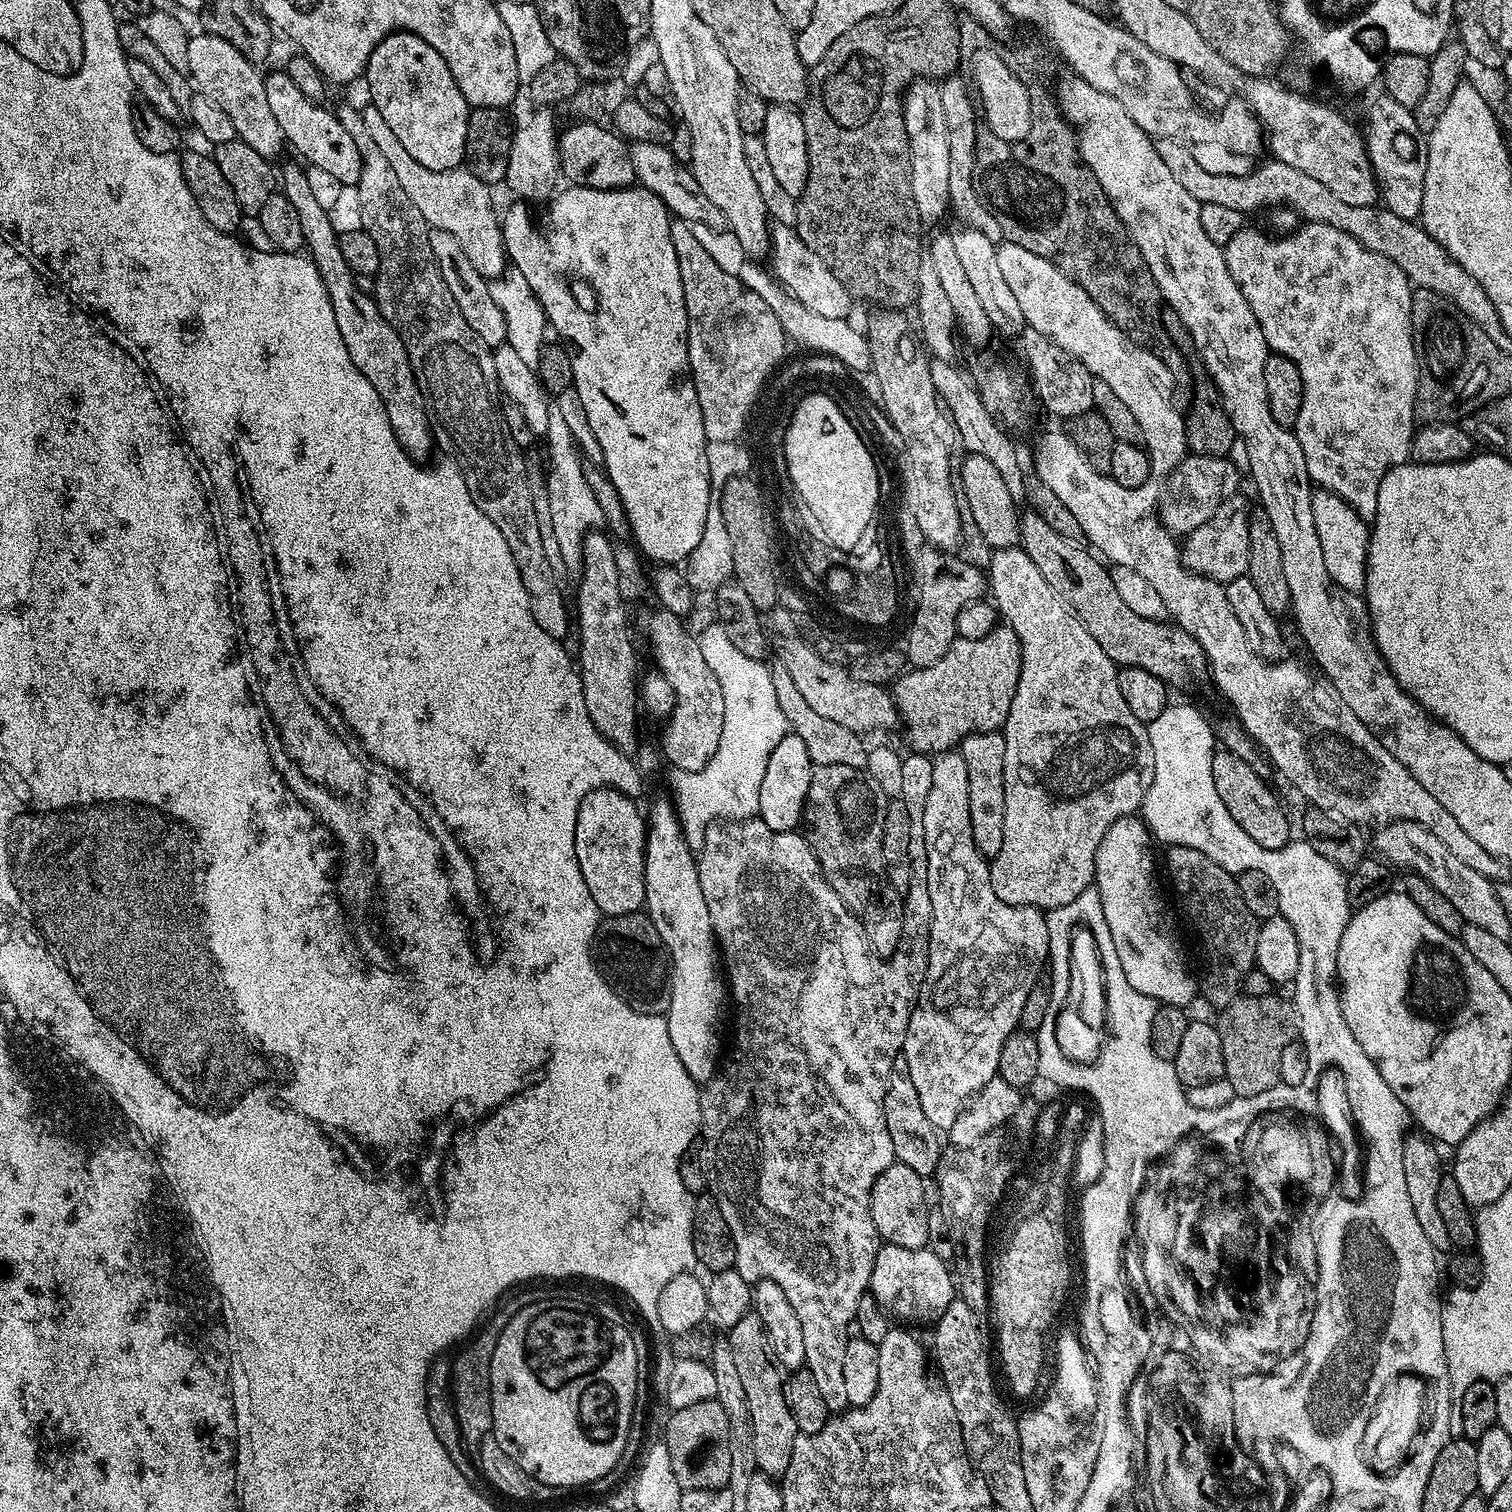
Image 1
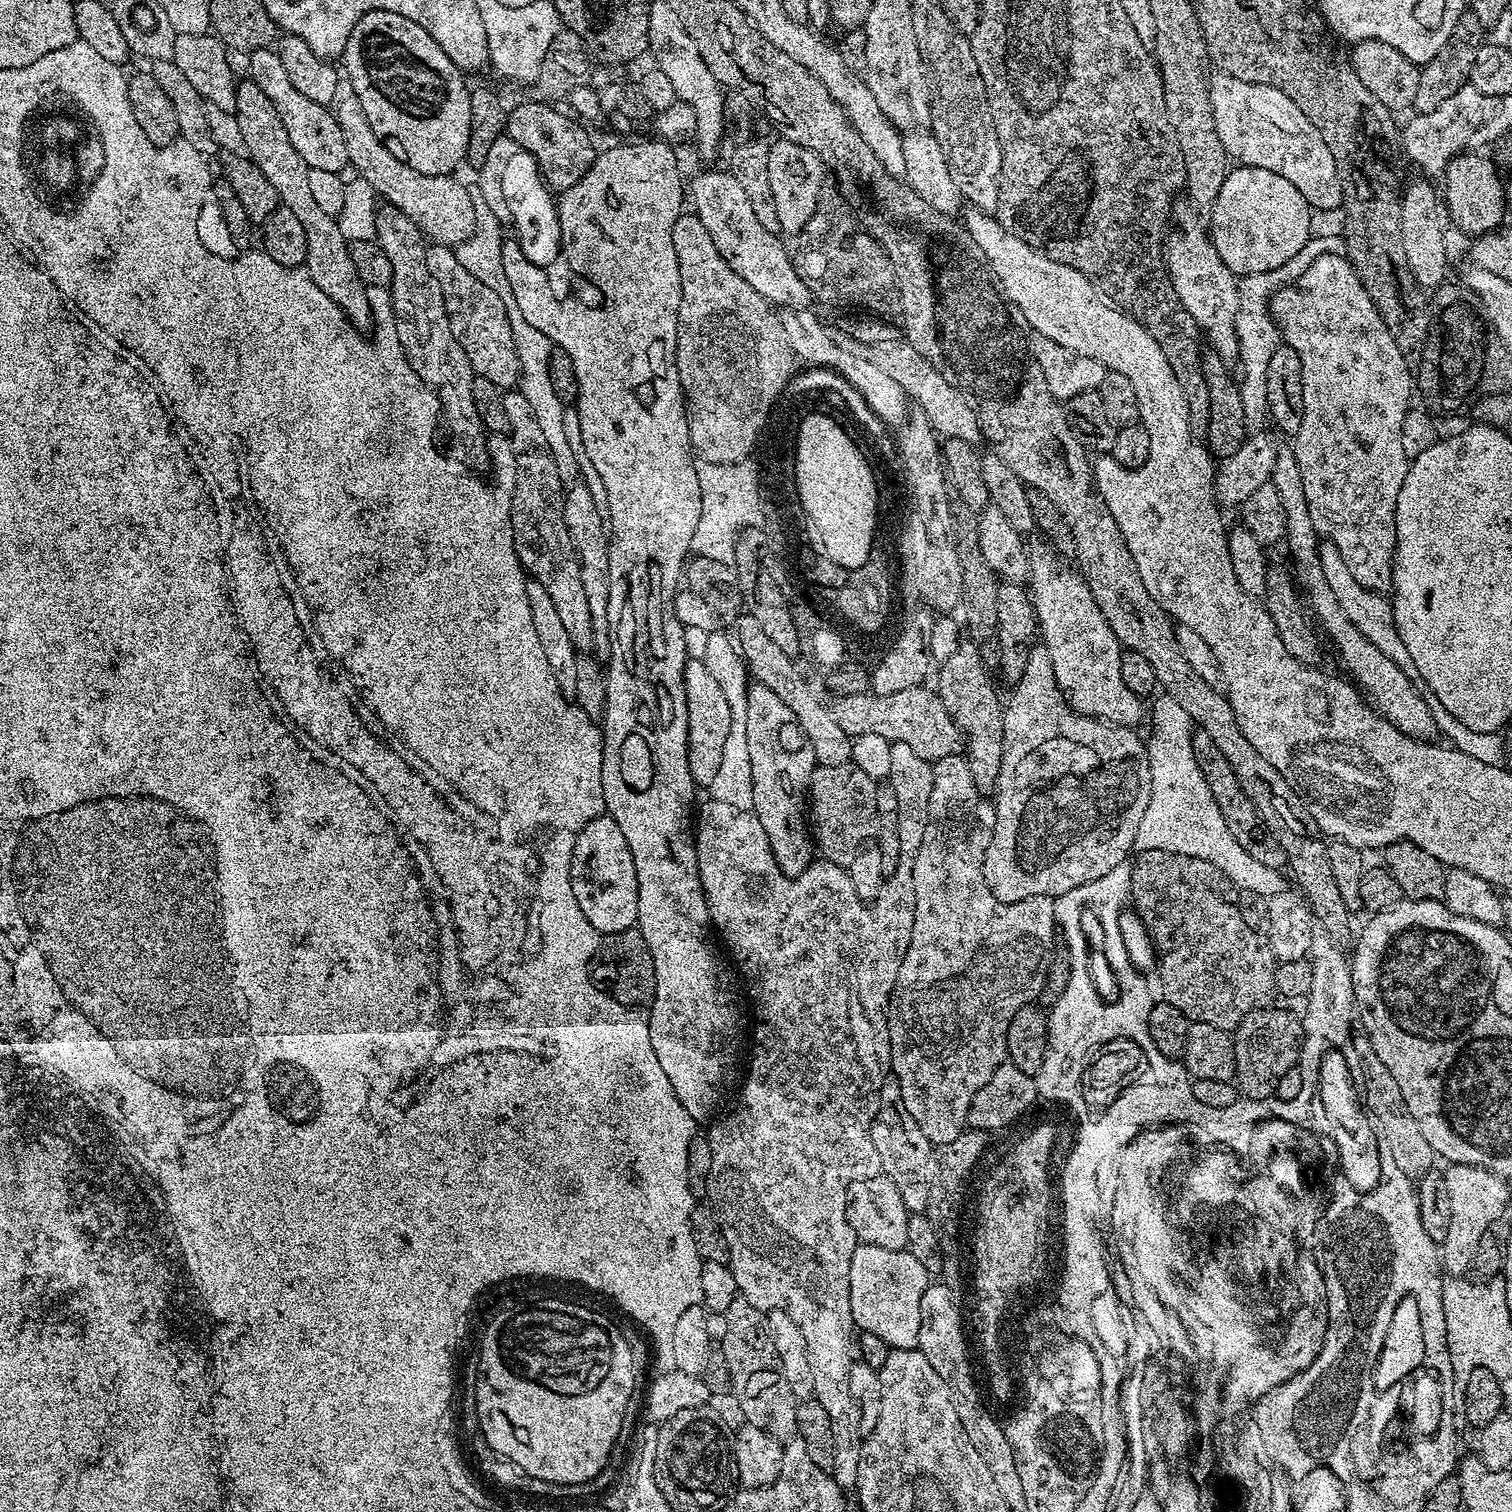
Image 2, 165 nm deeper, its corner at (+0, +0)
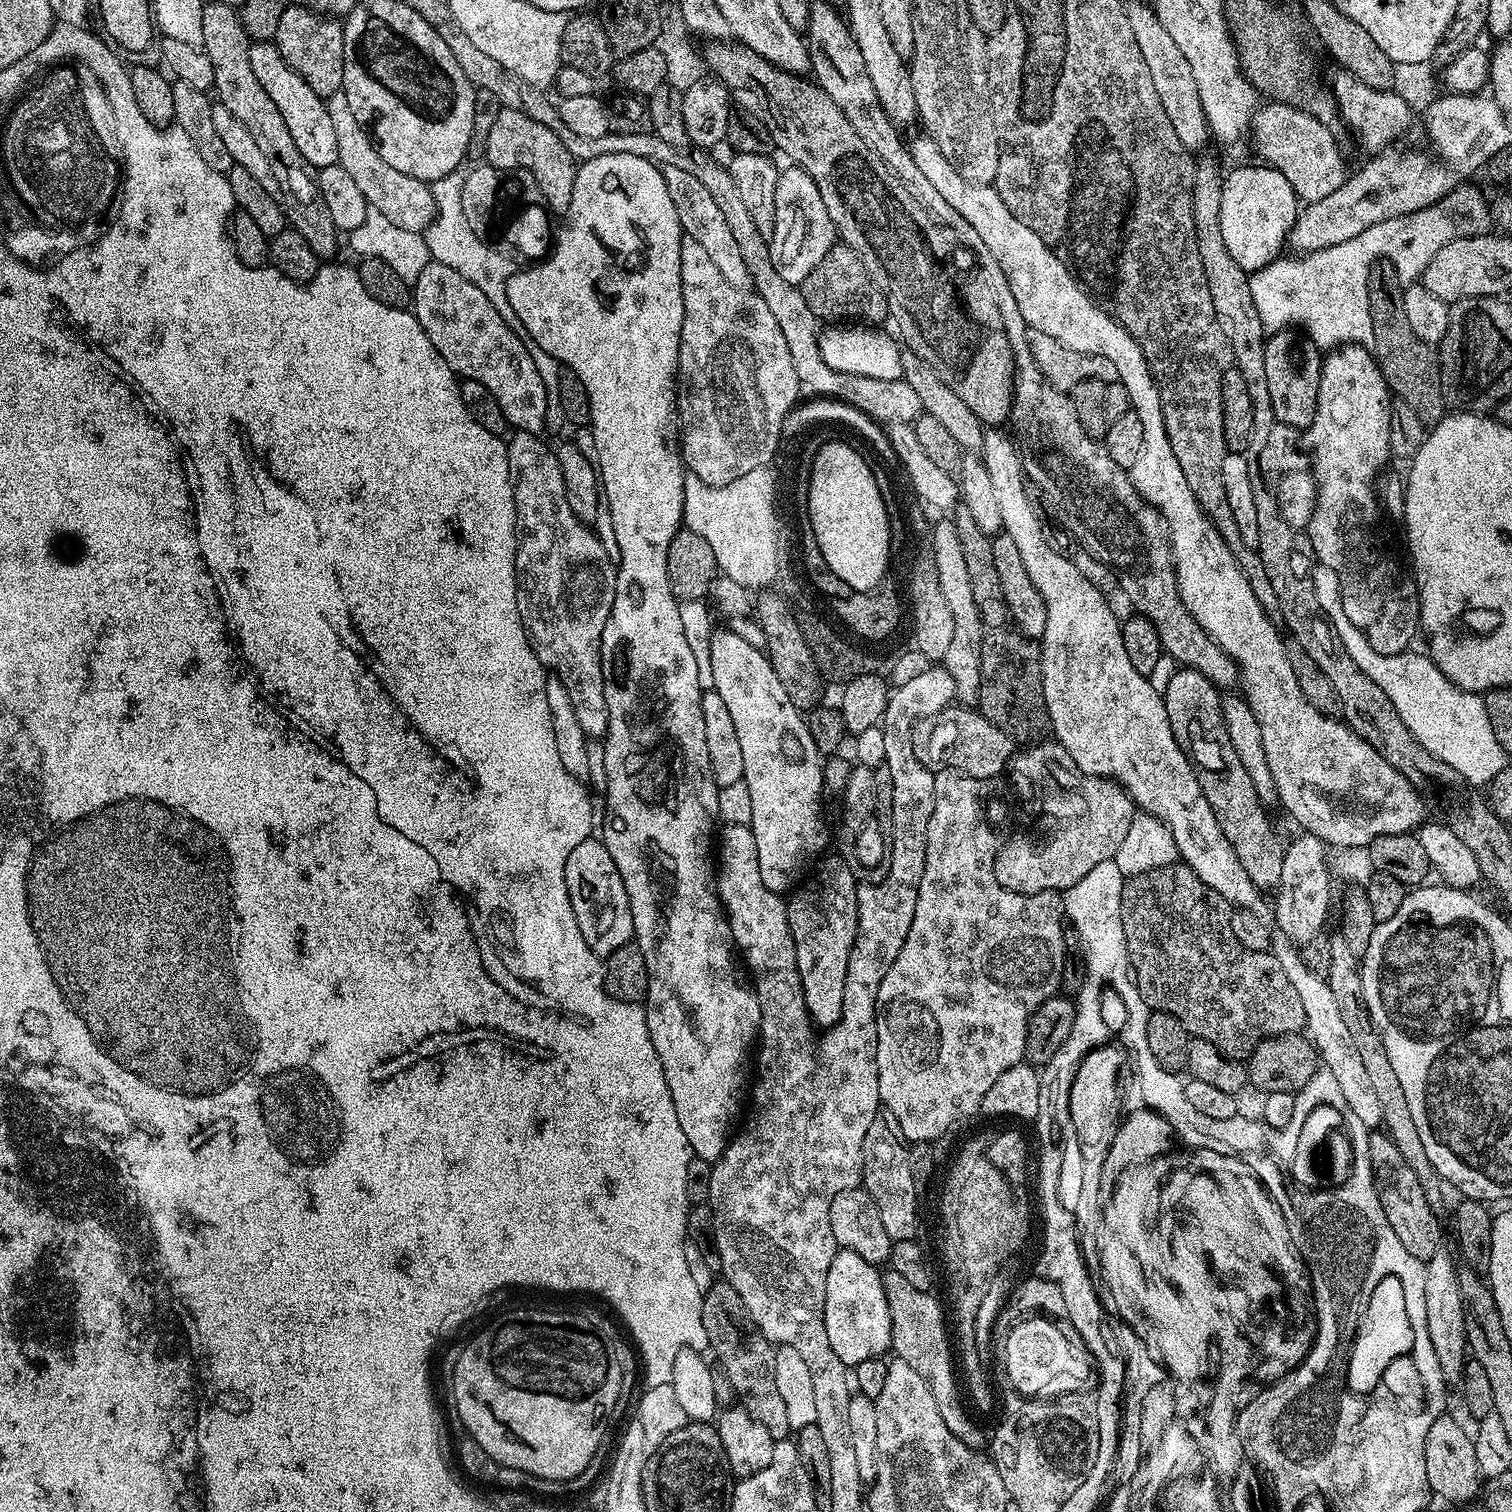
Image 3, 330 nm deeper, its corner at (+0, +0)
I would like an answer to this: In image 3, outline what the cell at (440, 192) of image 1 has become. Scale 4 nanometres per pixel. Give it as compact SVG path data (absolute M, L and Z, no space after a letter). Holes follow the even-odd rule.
M343 90L327 97L330 122L334 126L334 134L338 141L338 158L342 170L347 170L354 177L354 183L362 189L369 208L377 208L394 226L402 226L402 230L414 230L423 233L428 223L436 217L436 203L432 197L432 189L425 181L410 178L410 174L402 174L402 170L394 170L390 162L383 160L378 154L369 129L354 118L354 110L350 110L350 102L346 102Z

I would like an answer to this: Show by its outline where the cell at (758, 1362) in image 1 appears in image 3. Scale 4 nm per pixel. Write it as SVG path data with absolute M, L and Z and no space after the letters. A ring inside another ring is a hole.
M717 1279L710 1290L703 1293L703 1298L700 1327L720 1359L719 1367L727 1372L730 1386L734 1386L739 1403L750 1414L750 1418L754 1418L754 1422L762 1422L762 1426L766 1426L772 1436L787 1437L790 1429L786 1422L786 1405L774 1383L776 1348L760 1333L738 1290L734 1290L734 1286L730 1286L727 1280Z

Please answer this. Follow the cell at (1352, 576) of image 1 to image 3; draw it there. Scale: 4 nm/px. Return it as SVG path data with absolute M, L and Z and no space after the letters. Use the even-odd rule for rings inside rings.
M1320 566L1313 571L1312 577L1320 611L1328 617L1340 644L1346 646L1346 654L1350 654L1360 669L1382 688L1386 698L1390 698L1394 710L1398 710L1398 718L1406 722L1406 730L1410 730L1410 734L1414 734L1414 738L1418 738L1418 742L1422 742L1422 746L1426 746L1434 758L1450 766L1450 770L1459 774L1469 786L1491 785L1494 777L1510 763L1510 758L1502 746L1498 746L1498 738L1494 738L1490 718L1486 718L1483 695L1454 686L1454 682L1450 682L1450 678L1438 670L1432 657L1423 651L1409 650L1389 656L1378 654L1362 630L1358 630L1358 626L1346 618L1346 610L1342 610L1338 574Z

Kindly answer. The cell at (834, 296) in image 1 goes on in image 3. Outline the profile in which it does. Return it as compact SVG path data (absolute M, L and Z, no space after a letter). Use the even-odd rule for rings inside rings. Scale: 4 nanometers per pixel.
M663 165L662 171L666 178L666 190L670 190L670 198L674 202L674 210L678 210L678 222L682 229L683 235L702 242L702 246L707 251L708 257L714 261L716 267L730 282L730 286L739 288L752 288L752 275L746 268L746 261L742 258L742 250L738 250L738 242L734 242L734 234L730 234L730 226L726 226L726 214L718 210L716 196L694 178L686 170L678 170L678 166Z

